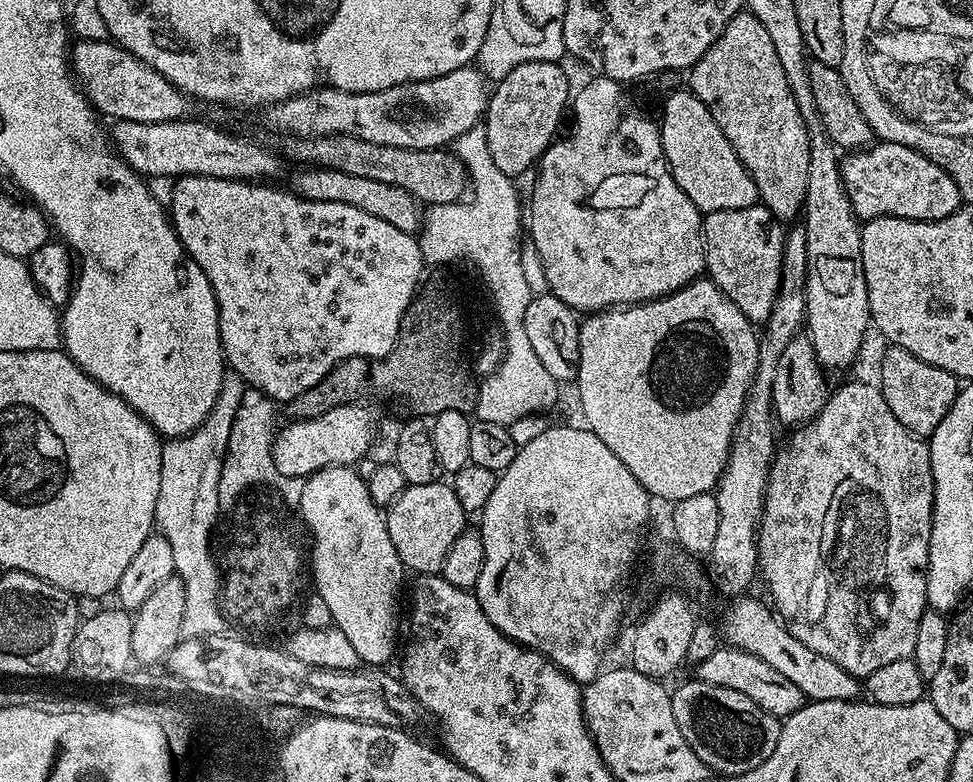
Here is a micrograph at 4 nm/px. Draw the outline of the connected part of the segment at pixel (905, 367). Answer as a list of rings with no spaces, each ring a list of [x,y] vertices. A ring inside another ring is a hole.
[[[895,346],[885,349],[880,356],[880,380],[878,379],[882,398],[886,398],[886,406],[890,406],[894,418],[898,418],[898,422],[902,422],[906,430],[910,430],[915,436],[927,438],[938,426],[938,422],[946,418],[950,406],[956,400],[957,377],[938,366],[930,366],[930,362],[922,362],[922,358],[914,358],[910,350]]]

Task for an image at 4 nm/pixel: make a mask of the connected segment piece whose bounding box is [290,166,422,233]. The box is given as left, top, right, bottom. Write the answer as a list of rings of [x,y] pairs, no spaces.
[[[308,166],[300,171],[304,172],[293,174],[290,188],[302,200],[346,202],[346,206],[358,206],[358,210],[366,210],[366,214],[374,214],[382,218],[382,222],[390,222],[390,226],[398,226],[398,230],[403,232],[415,233],[421,227],[422,208],[411,192],[386,182],[357,178],[354,174],[342,174],[342,170],[330,170],[323,166]]]

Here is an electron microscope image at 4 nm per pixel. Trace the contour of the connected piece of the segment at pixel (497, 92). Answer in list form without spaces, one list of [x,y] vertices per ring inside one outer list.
[[[554,60],[522,62],[522,66],[514,66],[514,70],[510,70],[510,74],[493,87],[496,89],[491,89],[482,127],[494,166],[498,166],[498,170],[507,176],[519,177],[519,172],[526,171],[531,164],[533,167],[548,145],[557,139],[556,131],[560,128],[564,107],[570,104],[568,76],[560,67]]]

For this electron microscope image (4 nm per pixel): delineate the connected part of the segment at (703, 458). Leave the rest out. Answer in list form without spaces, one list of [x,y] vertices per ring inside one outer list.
[[[707,278],[687,284],[682,290],[674,294],[664,296],[661,300],[651,300],[648,304],[634,304],[625,306],[619,310],[609,310],[589,315],[580,325],[580,408],[584,411],[583,423],[588,431],[593,432],[602,442],[606,442],[607,448],[615,454],[618,462],[638,478],[638,482],[648,491],[649,497],[667,502],[675,502],[682,498],[690,498],[694,494],[706,494],[712,492],[720,483],[720,477],[727,466],[728,456],[732,452],[733,439],[737,434],[740,416],[743,413],[744,403],[747,400],[748,391],[755,380],[755,374],[761,367],[760,350],[761,337],[756,336],[757,329],[752,321],[718,290],[718,286]]]

